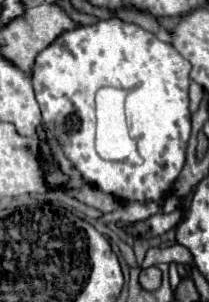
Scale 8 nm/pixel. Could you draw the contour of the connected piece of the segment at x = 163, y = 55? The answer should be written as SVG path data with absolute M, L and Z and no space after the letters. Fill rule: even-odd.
M114 16L108 20L98 20L96 24L90 26L76 26L60 34L56 42L46 46L36 56L30 78L46 128L56 136L64 156L82 174L82 178L90 184L96 184L102 192L112 194L120 202L144 204L144 202L158 202L166 198L186 162L186 148L190 138L190 108L188 108L190 68L192 68L190 62L182 58L172 44L162 42L152 32L146 32L136 24L128 24ZM102 86L116 86L128 92L126 116L130 124L130 136L138 140L138 150L144 158L142 164L110 162L98 156L94 148L94 132L96 132L94 94Z

